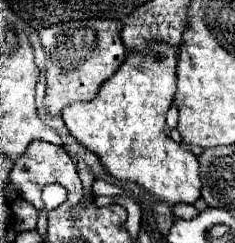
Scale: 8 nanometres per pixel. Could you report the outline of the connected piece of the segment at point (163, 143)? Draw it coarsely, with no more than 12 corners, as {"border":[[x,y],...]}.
{"border":[[132,52],[62,112],[116,180],[170,208],[200,198],[168,136],[176,54]]}

